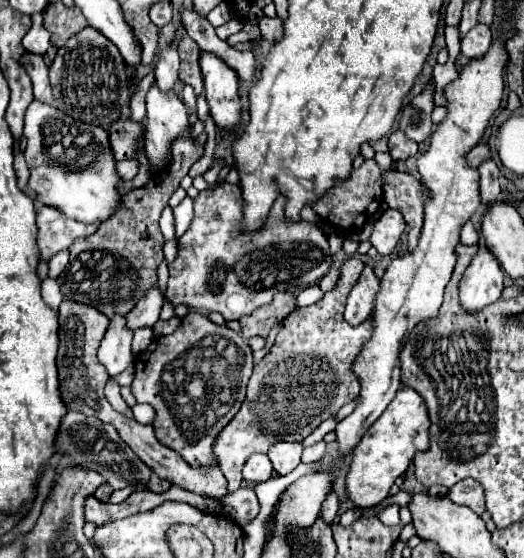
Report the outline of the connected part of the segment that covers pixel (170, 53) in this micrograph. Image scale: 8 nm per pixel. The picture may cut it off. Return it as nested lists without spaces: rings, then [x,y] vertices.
[[[168,43],[164,49],[158,49],[156,53],[156,83],[162,91],[168,91],[174,87],[174,83],[178,81],[178,51],[172,47],[172,43]]]

